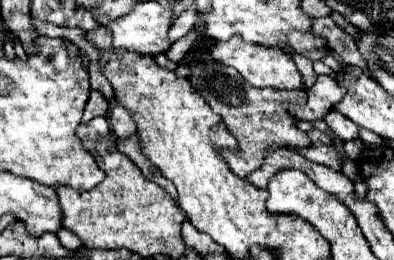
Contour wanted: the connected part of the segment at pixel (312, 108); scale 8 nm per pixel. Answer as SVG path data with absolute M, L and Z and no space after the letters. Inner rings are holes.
M319 75L315 85L307 89L307 103L289 107L289 113L295 119L315 121L315 119L325 117L333 109L333 105L337 105L343 99L343 95L345 91L335 83L333 77Z

